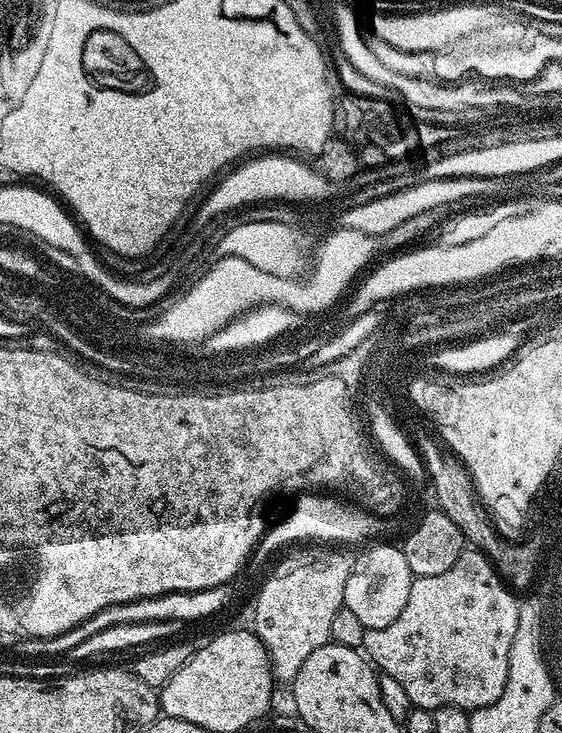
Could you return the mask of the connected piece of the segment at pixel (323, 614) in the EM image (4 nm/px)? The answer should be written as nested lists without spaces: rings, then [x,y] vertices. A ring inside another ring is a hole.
[[[332,560],[332,564],[320,564],[320,568],[300,568],[300,572],[284,576],[284,580],[272,580],[268,588],[259,585],[251,627],[266,646],[277,681],[291,682],[298,670],[302,670],[302,662],[306,662],[314,650],[331,641],[330,626],[334,614],[344,607],[344,572],[351,569],[352,560],[347,564],[344,560]]]

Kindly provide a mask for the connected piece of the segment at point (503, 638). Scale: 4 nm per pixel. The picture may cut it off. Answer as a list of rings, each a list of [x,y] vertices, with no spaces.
[[[466,550],[460,555],[458,562],[454,562],[454,566],[450,566],[450,570],[446,570],[442,574],[415,577],[410,586],[410,598],[406,598],[406,606],[403,608],[402,614],[398,614],[398,618],[394,618],[394,622],[390,622],[390,626],[367,629],[364,633],[362,651],[383,675],[395,678],[404,687],[406,698],[410,698],[413,708],[427,708],[429,710],[446,706],[460,707],[465,710],[485,708],[498,702],[498,698],[502,698],[502,690],[506,690],[510,646],[514,642],[514,634],[518,630],[519,616],[516,615],[516,612],[519,609],[519,602],[508,589],[508,585],[500,573],[496,571],[492,561],[479,550]]]

